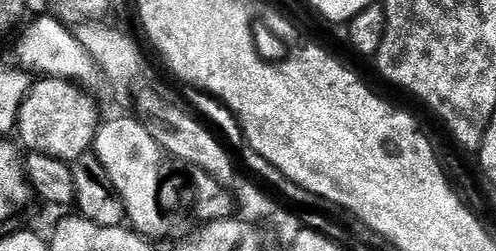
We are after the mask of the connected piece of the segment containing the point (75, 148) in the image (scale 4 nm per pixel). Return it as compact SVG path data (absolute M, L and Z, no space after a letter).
M44 77L31 89L30 96L17 110L18 135L35 152L54 159L73 161L78 159L93 143L100 131L98 107L86 91L81 91L77 82Z

